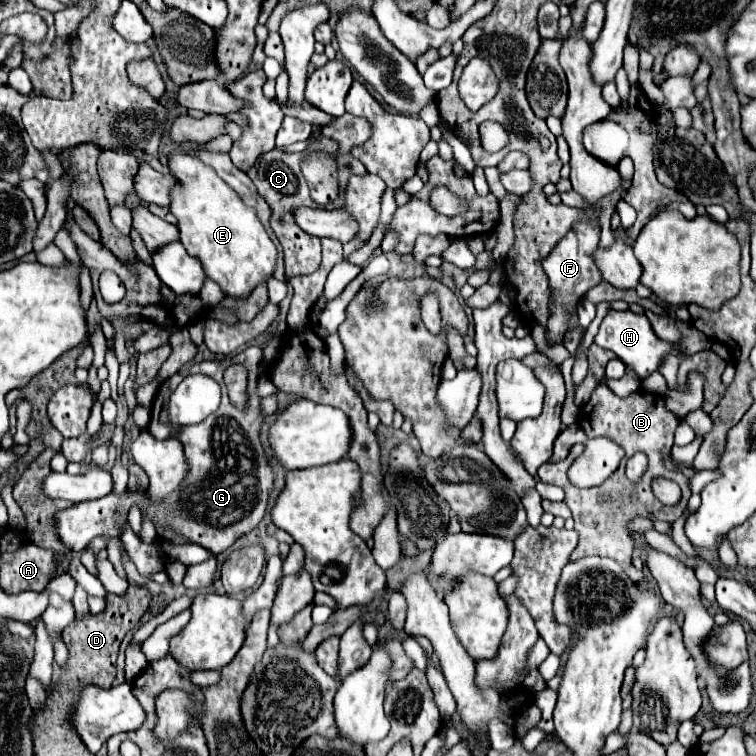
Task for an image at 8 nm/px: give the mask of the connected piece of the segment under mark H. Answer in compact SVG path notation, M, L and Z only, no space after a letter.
M611 309L601 323L595 343L603 349L611 349L625 363L625 367L629 367L639 379L645 379L651 373L655 373L667 355L679 355L675 343L659 339L653 331L649 319L645 315L637 315L633 311L613 311Z

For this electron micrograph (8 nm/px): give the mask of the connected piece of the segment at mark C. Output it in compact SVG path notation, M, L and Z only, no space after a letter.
M273 149L269 153L263 153L259 161L247 171L247 175L257 185L259 195L269 203L273 215L271 215L271 227L283 247L283 259L285 259L285 273L287 275L301 275L311 273L319 265L321 259L321 239L309 237L293 219L293 209L297 207L318 207L309 197L307 181L303 181L303 175L299 171L299 161L302 161L310 153L285 153L279 149Z

